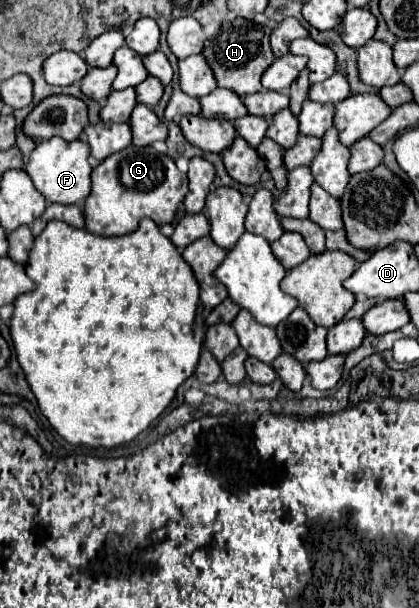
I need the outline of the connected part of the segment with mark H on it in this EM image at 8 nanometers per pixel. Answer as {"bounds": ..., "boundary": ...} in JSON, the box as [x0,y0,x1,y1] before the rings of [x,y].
{"bounds":[203,17,275,95],"boundary":[[[243,17],[223,23],[215,41],[213,37],[207,37],[203,55],[211,65],[219,87],[233,89],[239,95],[261,91],[261,75],[275,61],[275,55],[271,53],[271,45],[269,45],[269,31],[263,25],[257,25]]]}

